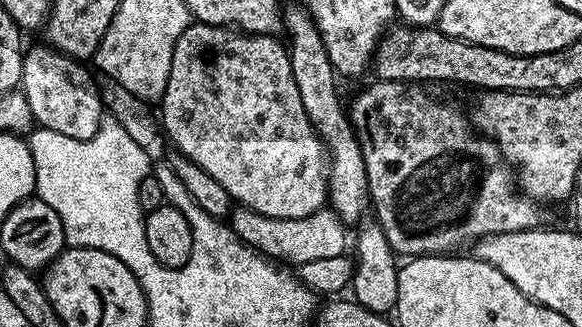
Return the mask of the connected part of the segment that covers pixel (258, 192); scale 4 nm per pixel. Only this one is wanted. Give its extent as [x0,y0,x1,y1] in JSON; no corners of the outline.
[158,23,328,219]

